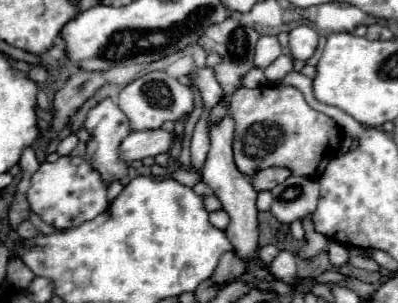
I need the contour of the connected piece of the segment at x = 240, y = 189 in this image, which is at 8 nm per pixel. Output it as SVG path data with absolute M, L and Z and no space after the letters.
M231 116L221 118L219 122L209 126L209 140L211 140L211 148L207 154L207 160L201 168L201 180L205 184L209 184L209 188L213 190L213 194L221 200L223 210L231 216L231 224L227 226L225 234L229 238L229 242L235 246L235 252L239 258L257 258L257 250L259 250L259 226L257 226L257 208L255 208L255 200L257 200L257 192L253 188L253 184L249 182L251 178L241 174L237 170L237 166L233 164L233 132L235 132L235 120Z

